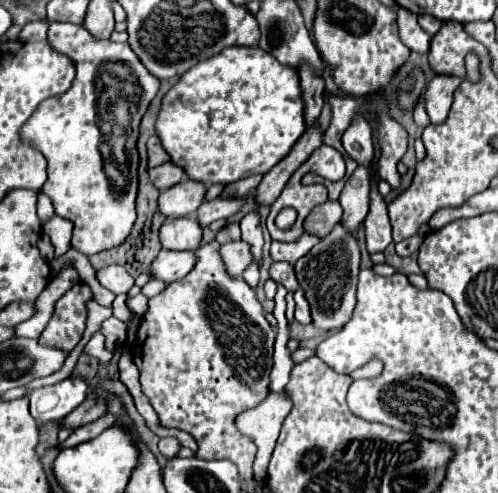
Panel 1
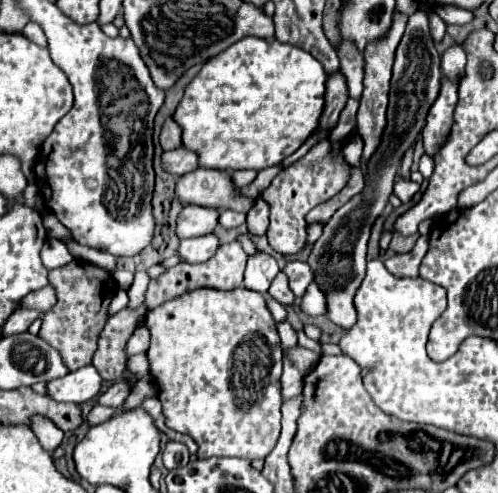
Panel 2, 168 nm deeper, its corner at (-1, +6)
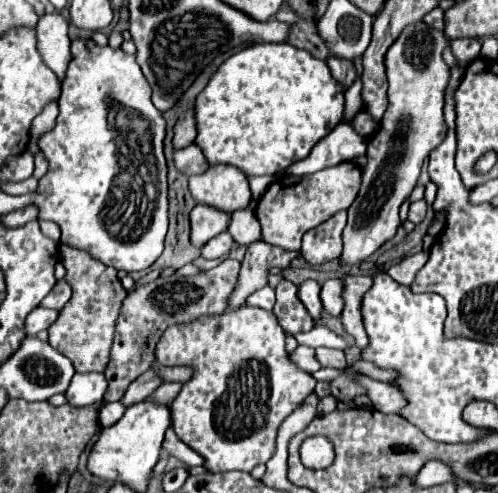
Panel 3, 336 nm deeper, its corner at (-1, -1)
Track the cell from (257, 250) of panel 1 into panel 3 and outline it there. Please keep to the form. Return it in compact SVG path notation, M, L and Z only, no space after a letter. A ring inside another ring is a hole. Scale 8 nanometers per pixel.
M266 286L258 292L254 292L254 296L250 296L250 300L246 304L254 306L254 308L262 308L262 310L272 310L272 306L274 306L274 288Z

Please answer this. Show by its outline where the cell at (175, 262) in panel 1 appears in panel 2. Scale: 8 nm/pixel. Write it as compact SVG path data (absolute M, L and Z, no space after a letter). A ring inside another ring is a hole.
M210 233L204 237L194 237L194 239L184 239L180 241L178 255L186 263L202 263L214 255L214 249L218 249L218 239Z

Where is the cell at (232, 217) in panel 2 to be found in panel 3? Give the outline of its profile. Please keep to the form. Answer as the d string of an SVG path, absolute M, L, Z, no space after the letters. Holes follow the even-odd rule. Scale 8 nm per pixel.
M252 200L246 208L232 212L232 220L230 220L228 232L242 246L248 246L248 244L252 244L256 240L262 240L262 230L260 230L260 224L256 222L254 206L256 206L256 202Z

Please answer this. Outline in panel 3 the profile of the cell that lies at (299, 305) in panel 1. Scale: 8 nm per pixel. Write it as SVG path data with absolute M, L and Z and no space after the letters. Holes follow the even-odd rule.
M326 280L320 292L324 310L332 316L340 316L342 308L344 308L344 300L342 300L342 292L344 292L344 284L342 280Z

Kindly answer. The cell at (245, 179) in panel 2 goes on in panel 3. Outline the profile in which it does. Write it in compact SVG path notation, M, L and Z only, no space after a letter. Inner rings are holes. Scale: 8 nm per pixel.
M250 176L250 188L252 188L252 198L258 200L262 196L262 192L266 192L266 188L272 184L274 176Z

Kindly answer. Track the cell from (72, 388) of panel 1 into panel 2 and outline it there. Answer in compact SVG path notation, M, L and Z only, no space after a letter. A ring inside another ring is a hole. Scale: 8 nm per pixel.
M94 365L80 367L78 371L70 371L60 379L52 379L46 383L48 397L60 403L84 403L98 395L102 377L98 375Z

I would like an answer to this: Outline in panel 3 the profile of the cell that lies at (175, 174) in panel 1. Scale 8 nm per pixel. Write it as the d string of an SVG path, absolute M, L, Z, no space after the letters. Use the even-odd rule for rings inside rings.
M190 144L182 150L176 150L174 152L174 162L176 162L176 168L180 172L184 172L186 176L194 176L194 174L202 174L208 170L208 160L206 156L202 154L202 150L196 146L196 144Z

